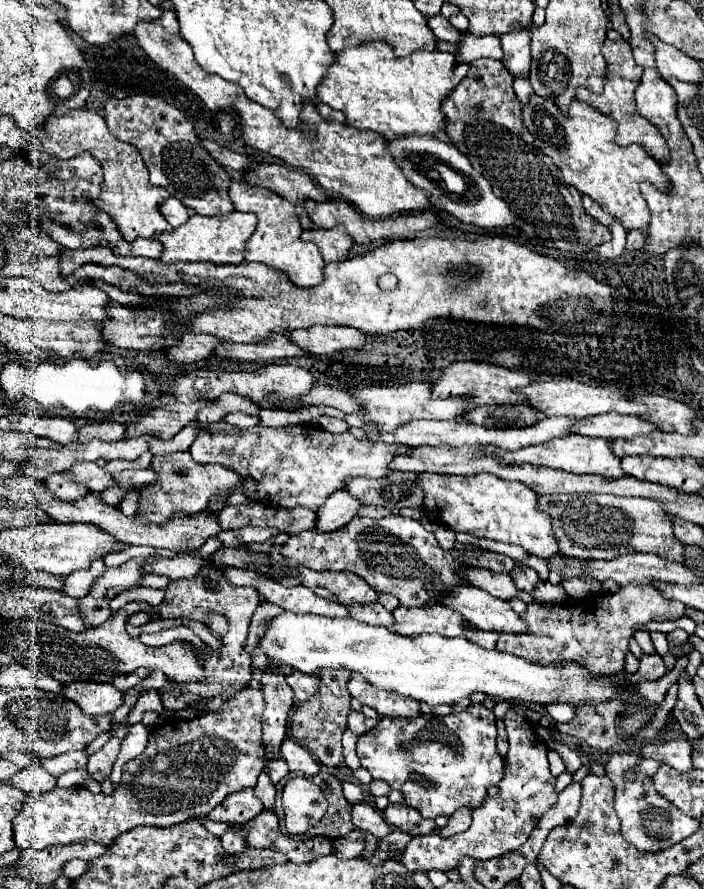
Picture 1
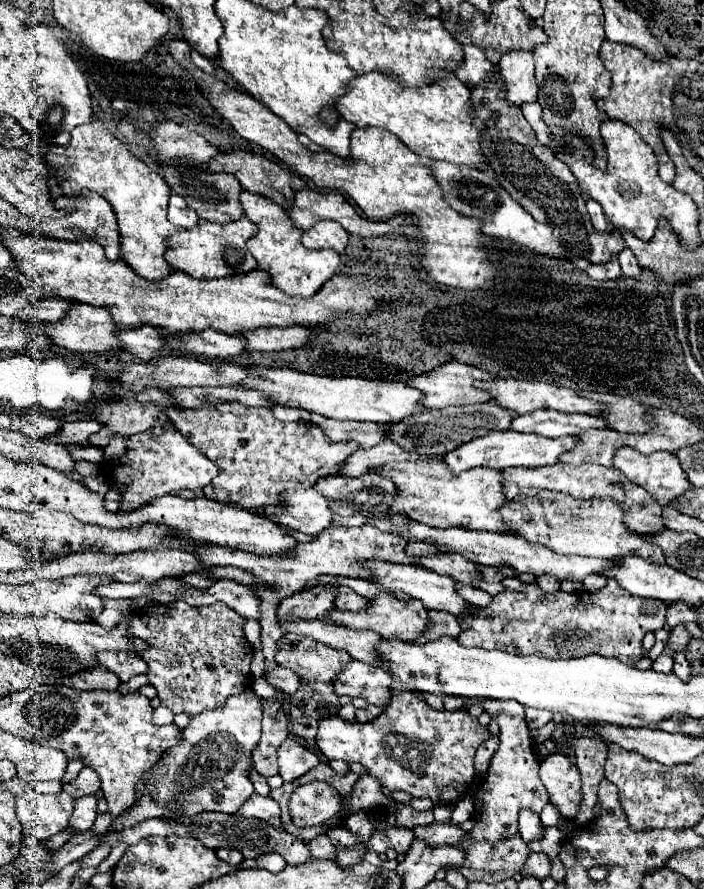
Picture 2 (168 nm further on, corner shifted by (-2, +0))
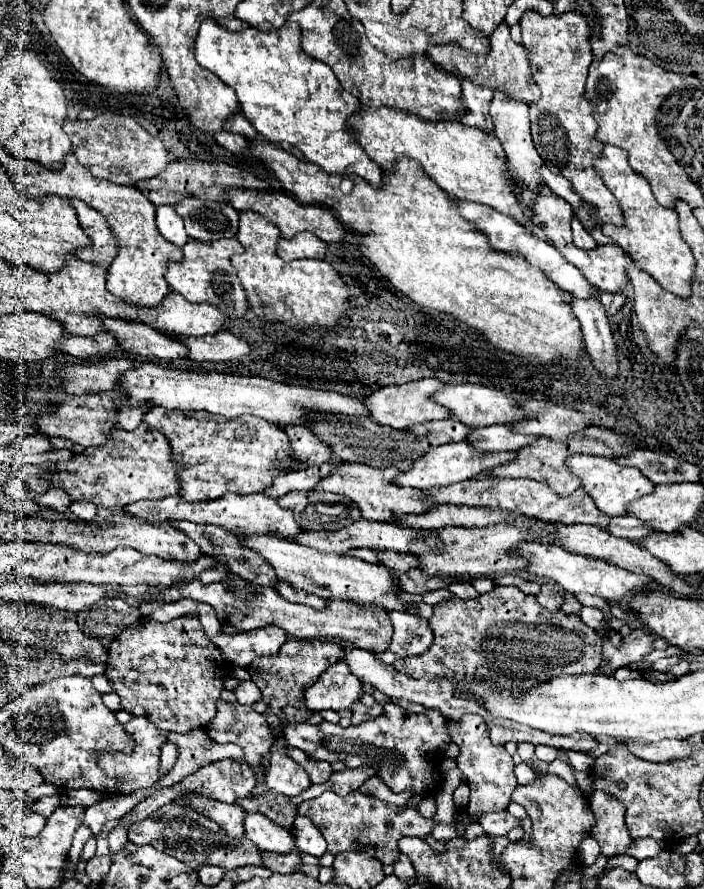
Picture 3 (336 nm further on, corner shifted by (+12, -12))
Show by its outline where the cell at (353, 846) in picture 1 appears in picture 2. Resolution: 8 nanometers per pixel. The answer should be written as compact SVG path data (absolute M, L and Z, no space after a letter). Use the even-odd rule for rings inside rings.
M319 835L311 841L305 841L309 853L313 859L335 859L337 857L337 849L335 845L329 841L327 835Z

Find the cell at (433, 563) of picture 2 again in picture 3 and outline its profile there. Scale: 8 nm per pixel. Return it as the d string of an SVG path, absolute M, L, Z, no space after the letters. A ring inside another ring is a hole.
M379 551L379 559L387 569L407 573L411 569L419 569L419 559L411 553L395 553L395 551Z

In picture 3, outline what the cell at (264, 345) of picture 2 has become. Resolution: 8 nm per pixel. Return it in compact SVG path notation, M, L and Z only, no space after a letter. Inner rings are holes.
M221 331L205 337L175 337L189 347L189 359L193 361L233 361L251 353L251 345L229 333Z

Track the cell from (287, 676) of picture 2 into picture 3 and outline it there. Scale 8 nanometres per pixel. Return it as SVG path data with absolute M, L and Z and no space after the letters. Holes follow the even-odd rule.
M243 681L237 689L235 689L235 697L239 703L243 705L253 705L257 701L261 701L261 691L253 681Z

